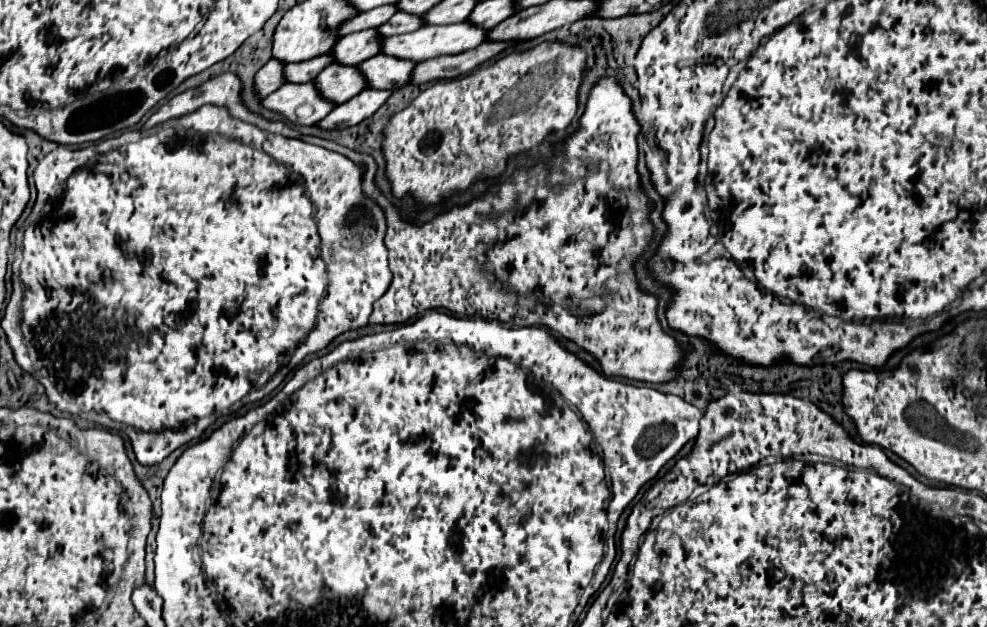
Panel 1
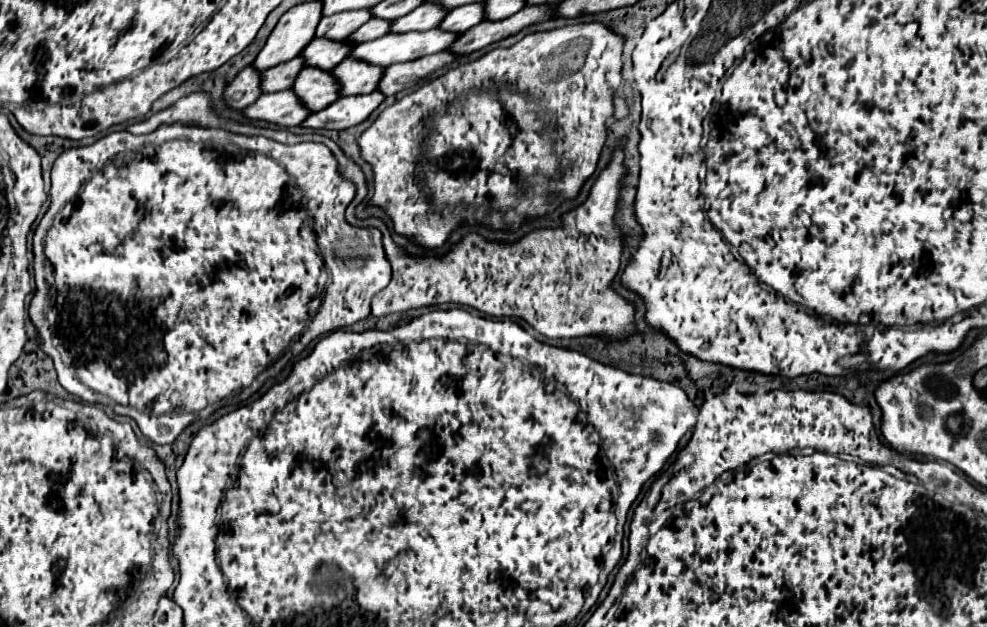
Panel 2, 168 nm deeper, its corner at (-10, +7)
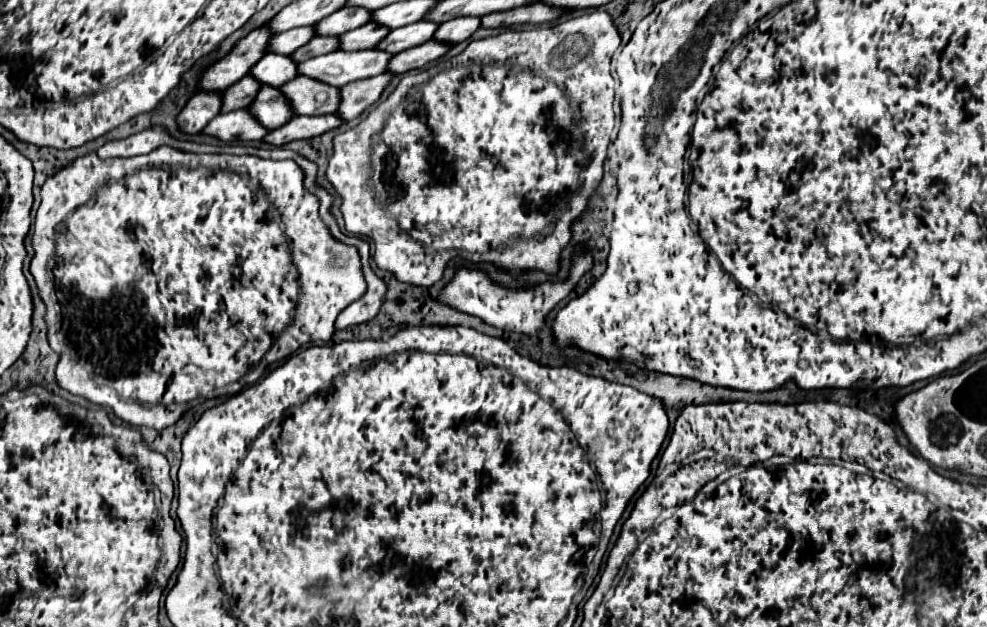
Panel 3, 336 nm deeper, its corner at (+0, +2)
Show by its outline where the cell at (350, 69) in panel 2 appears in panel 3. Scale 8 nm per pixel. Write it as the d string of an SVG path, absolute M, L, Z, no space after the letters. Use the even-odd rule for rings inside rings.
M301 78L285 82L281 92L293 106L297 116L321 116L321 114L335 114L341 104L341 88L325 86L321 82L313 82L313 78Z

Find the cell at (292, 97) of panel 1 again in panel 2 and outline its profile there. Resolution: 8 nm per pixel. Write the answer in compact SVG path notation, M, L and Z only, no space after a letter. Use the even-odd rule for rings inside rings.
M285 89L279 93L259 95L255 103L243 109L243 115L249 121L267 121L279 127L293 127L303 123L309 111L299 103L291 89Z

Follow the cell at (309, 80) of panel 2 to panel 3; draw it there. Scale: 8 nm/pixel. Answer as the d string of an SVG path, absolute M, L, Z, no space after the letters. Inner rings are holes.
M261 86L257 98L249 106L253 116L269 130L275 130L289 122L295 114L289 106L289 100L281 94L279 88L273 86Z

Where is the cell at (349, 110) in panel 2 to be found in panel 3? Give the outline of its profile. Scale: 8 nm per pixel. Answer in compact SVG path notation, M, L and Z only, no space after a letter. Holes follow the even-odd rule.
M325 114L325 118L291 118L285 126L271 130L271 134L265 136L265 142L283 146L291 140L309 140L315 136L321 136L323 132L329 132L333 128L339 128L345 120L339 118L339 114Z

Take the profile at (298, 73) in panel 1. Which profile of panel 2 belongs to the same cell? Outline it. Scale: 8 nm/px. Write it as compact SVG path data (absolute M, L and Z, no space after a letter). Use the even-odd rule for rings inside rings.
M295 57L291 61L285 61L281 65L275 65L271 69L265 69L261 73L261 93L275 93L291 87L291 81L297 77L297 73L303 69L303 59Z

